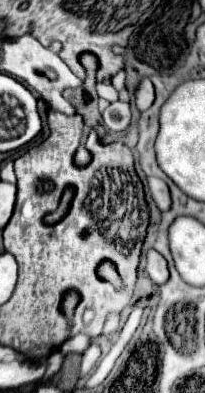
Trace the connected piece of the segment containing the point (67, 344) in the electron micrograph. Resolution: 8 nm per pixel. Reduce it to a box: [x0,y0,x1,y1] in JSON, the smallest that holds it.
[60,333,90,355]

